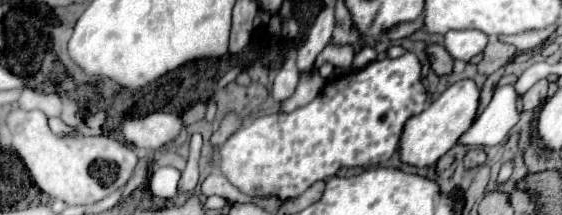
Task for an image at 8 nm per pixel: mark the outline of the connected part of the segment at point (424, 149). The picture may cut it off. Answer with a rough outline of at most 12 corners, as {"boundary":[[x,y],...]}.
{"boundary":[[451,84],[409,118],[401,160],[431,166],[471,128],[481,90]]}

